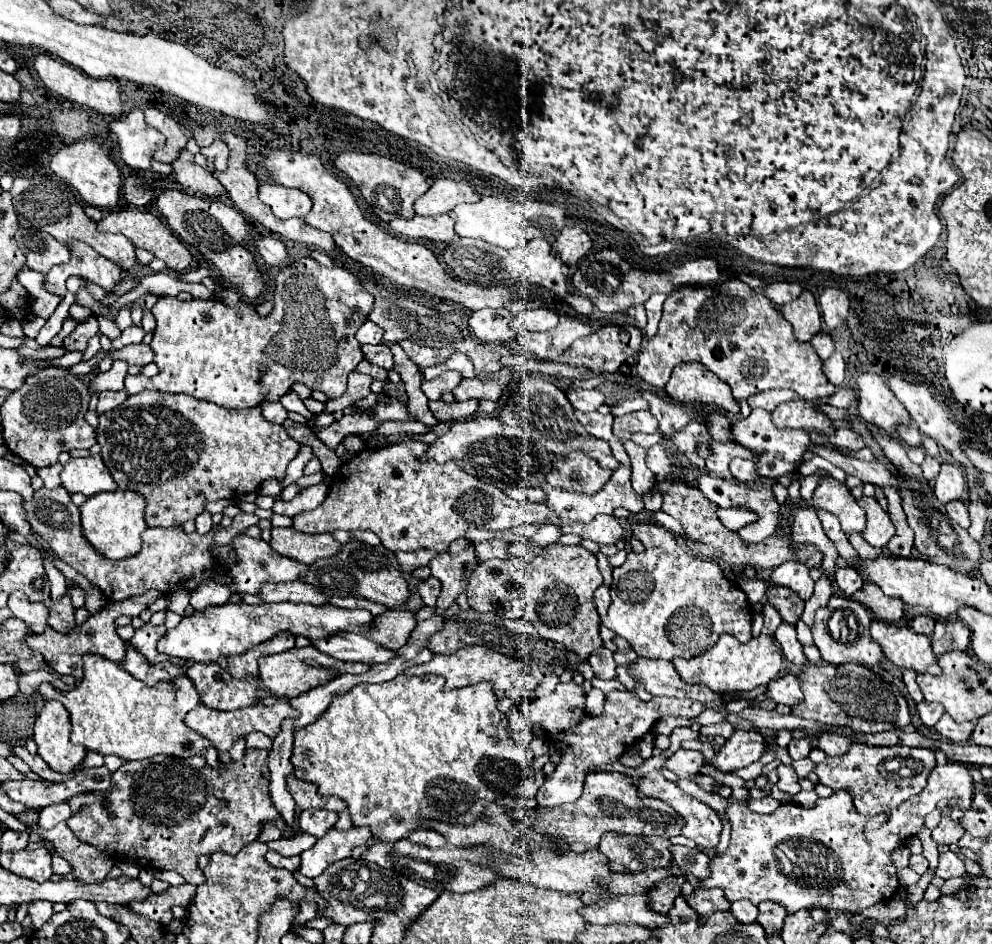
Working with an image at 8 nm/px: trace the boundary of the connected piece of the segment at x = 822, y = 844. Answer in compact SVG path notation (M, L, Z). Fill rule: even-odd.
M950 762L948 766L936 766L928 778L928 786L902 802L898 808L888 814L878 814L874 818L866 818L856 812L852 804L852 796L848 790L838 790L828 798L818 798L814 808L802 808L798 804L782 804L774 814L756 814L748 806L740 806L734 798L728 798L728 818L732 824L732 840L724 854L714 856L710 860L712 874L702 880L704 888L722 888L724 896L730 902L750 900L752 904L760 904L764 900L772 900L782 904L790 914L802 909L811 909L819 905L826 910L850 910L857 912L866 910L878 902L890 900L900 884L896 878L896 866L892 862L892 852L900 848L908 838L924 828L924 816L936 808L936 804L944 798L958 796L959 807L968 810L974 794L974 780L970 770L964 764Z

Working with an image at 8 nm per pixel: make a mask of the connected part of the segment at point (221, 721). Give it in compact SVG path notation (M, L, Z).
M200 704L186 714L184 724L188 724L194 732L208 738L218 748L218 752L228 752L232 742L236 742L236 738L246 738L254 730L264 732L270 738L276 738L284 718L298 718L298 710L294 710L290 704L274 704L274 706L258 704L258 706L250 706L250 708L240 708L234 712L222 712L222 710L212 710L212 708Z

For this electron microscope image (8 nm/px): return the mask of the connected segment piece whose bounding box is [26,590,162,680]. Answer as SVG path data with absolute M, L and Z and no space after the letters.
M150 590L144 595L134 598L128 598L120 602L108 602L106 608L98 614L92 614L82 626L76 626L76 630L72 630L72 634L60 634L56 630L52 630L50 626L44 630L42 634L32 634L27 636L26 642L30 644L32 650L40 652L44 659L58 674L70 674L76 680L82 678L84 674L84 666L82 666L82 656L84 654L100 654L116 664L122 664L126 658L126 642L120 640L120 636L116 634L116 624L114 620L118 616L126 615L131 618L139 616L139 614L147 609L162 594L157 590Z

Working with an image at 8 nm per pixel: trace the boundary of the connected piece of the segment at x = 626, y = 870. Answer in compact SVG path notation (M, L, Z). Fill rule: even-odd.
M606 834L600 852L612 862L610 868L620 874L638 874L646 868L668 868L674 858L670 840L658 836L614 836Z

